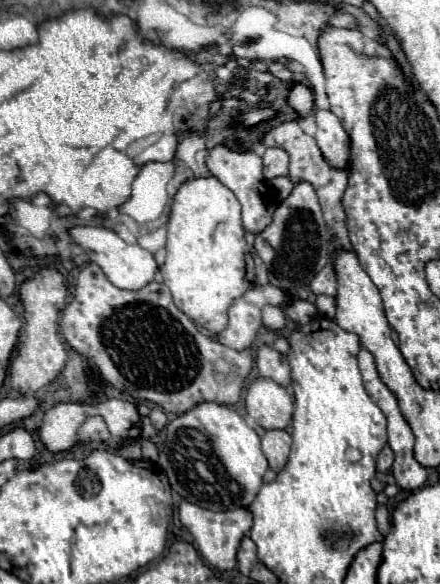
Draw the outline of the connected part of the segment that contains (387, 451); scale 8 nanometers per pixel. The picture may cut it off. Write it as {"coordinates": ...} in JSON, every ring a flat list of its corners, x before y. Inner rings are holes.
{"coordinates":[[385,446,377,456,377,470,387,472,391,468,391,464,393,464,393,450,389,446]]}

